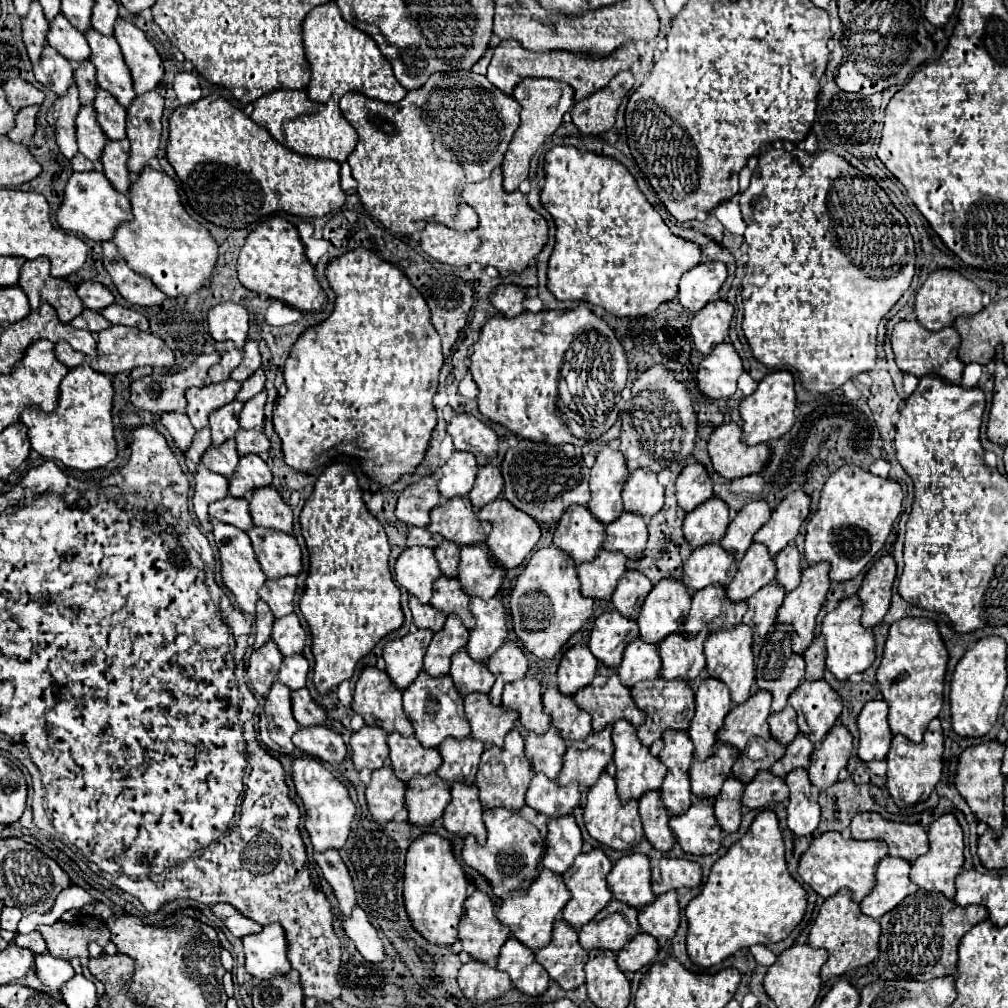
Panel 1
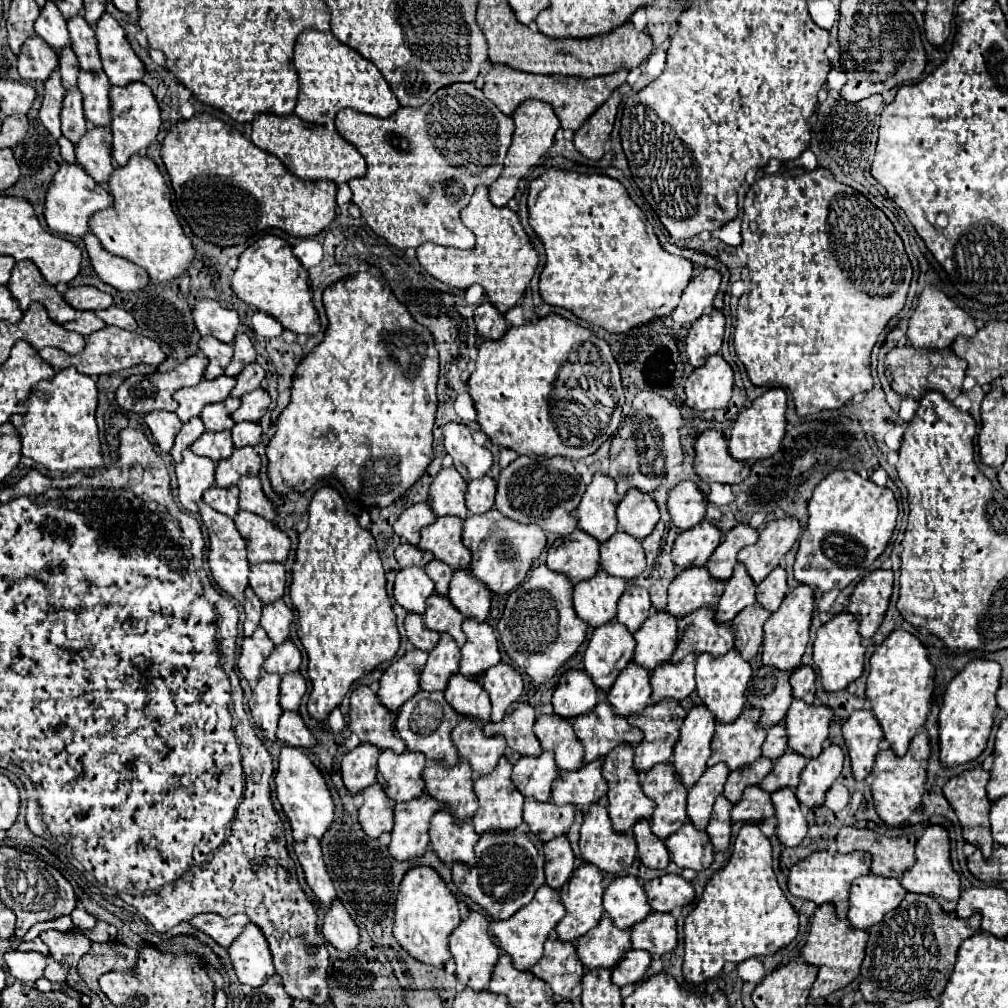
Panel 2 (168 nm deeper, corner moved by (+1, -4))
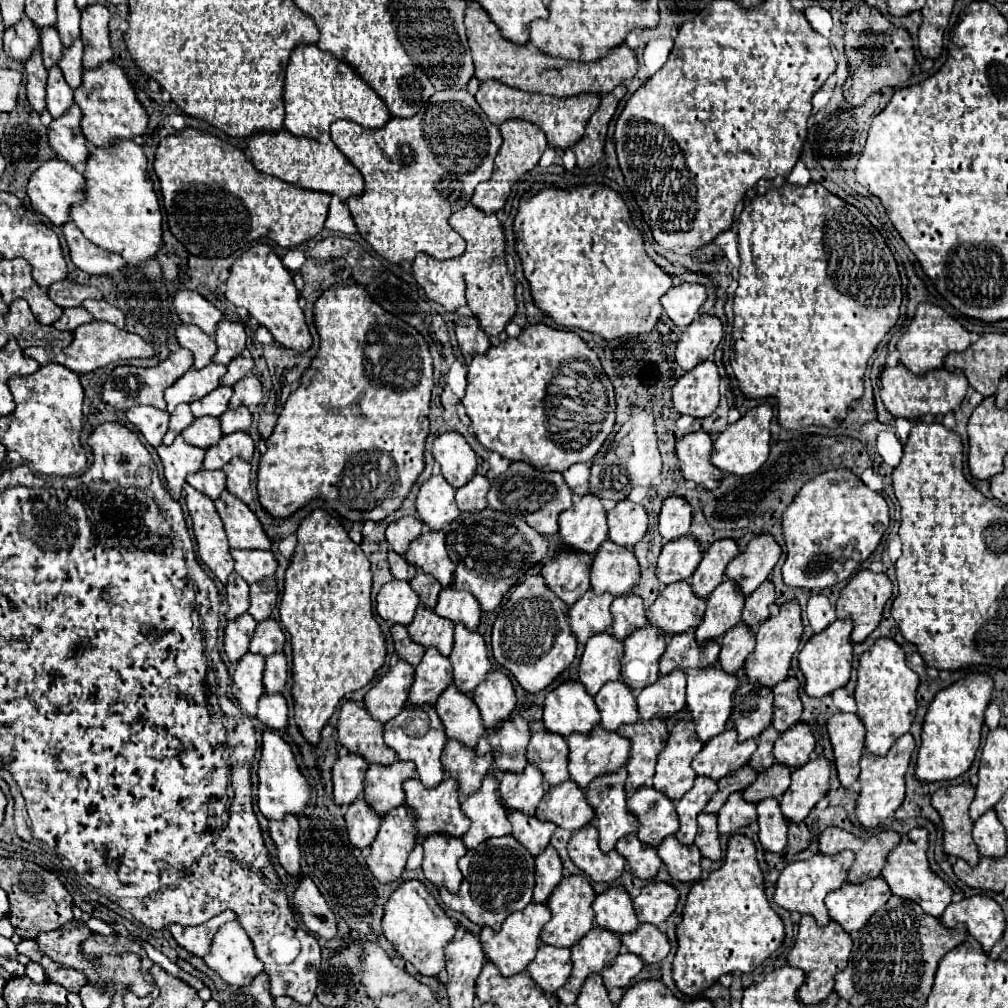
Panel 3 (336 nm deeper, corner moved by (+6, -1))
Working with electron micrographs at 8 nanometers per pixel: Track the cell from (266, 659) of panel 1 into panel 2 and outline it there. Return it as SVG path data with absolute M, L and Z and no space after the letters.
M256 629L254 637L246 637L242 643L242 653L238 659L238 669L250 683L250 687L256 685L256 681L262 675L262 663L270 657L274 649L274 643L268 639L266 631Z

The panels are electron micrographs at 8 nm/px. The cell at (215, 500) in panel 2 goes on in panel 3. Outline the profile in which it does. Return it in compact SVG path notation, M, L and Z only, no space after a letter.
M197 470L189 474L187 482L193 488L205 492L211 500L215 500L225 490L225 472L223 470Z

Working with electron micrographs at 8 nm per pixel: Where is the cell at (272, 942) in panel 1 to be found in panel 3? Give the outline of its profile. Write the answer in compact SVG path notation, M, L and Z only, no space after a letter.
M237 920L223 924L211 942L211 950L203 956L203 962L215 970L221 980L233 986L247 986L261 970L261 962L253 954L249 936L241 930Z

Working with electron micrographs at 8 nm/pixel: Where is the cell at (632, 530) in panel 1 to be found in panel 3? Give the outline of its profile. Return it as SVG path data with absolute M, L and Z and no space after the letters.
M605 540L593 558L591 590L617 598L629 594L637 582L639 566L633 550L621 550L621 546L613 546L613 542Z

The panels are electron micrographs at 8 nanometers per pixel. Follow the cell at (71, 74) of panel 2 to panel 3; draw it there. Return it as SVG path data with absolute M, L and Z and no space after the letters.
M43 26L41 28L41 54L43 54L45 68L49 68L49 66L59 62L61 50L63 50L63 44L59 40L57 28L55 26Z

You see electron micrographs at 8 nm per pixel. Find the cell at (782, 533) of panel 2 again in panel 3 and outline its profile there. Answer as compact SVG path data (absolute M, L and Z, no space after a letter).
M759 534L749 542L749 546L739 554L725 570L725 576L733 580L745 596L753 594L759 584L763 584L773 566L779 562L781 548L769 534Z

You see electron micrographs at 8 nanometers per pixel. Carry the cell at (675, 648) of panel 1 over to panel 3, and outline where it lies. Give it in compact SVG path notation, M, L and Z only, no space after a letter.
M675 670L673 674L659 676L653 686L637 692L635 700L641 722L653 718L669 720L673 714L685 708L685 672Z

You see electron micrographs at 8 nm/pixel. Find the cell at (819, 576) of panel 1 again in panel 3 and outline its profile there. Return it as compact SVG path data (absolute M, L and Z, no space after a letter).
M797 602L783 604L779 608L777 616L771 616L763 624L759 624L757 632L755 632L755 640L757 640L755 650L745 662L745 674L747 674L749 682L751 684L759 682L761 686L767 686L767 688L773 688L775 684L783 682L789 676L791 660L799 646L801 634L803 634L803 624L801 624L801 608Z

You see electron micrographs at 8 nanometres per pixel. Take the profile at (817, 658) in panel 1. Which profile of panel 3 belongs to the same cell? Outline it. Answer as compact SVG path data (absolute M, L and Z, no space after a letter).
M787 678L785 682L773 688L775 704L773 704L773 728L783 734L793 728L801 718L801 700L799 700L801 684L795 678Z

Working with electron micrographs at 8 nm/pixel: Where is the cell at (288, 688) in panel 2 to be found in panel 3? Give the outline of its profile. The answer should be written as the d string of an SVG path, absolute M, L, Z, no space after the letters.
M271 654L265 658L263 684L269 692L281 692L287 682L287 660L283 654Z

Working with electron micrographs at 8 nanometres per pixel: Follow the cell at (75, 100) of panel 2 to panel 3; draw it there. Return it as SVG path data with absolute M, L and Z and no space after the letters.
M59 66L49 68L45 100L47 100L47 110L51 112L53 118L59 118L73 104L73 90L65 82Z

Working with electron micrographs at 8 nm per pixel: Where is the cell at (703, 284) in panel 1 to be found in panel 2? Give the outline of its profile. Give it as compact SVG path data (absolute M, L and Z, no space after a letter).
M704 269L698 273L684 289L678 307L672 311L672 319L678 323L694 323L700 315L712 309L720 279L722 275L716 269Z

